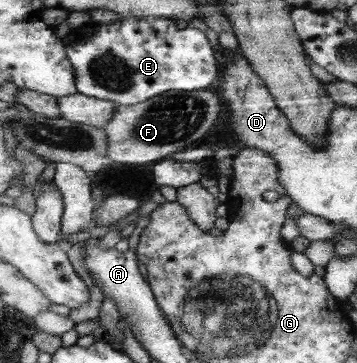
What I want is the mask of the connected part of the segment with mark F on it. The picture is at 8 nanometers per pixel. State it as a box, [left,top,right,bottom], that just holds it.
[103,89,221,164]

